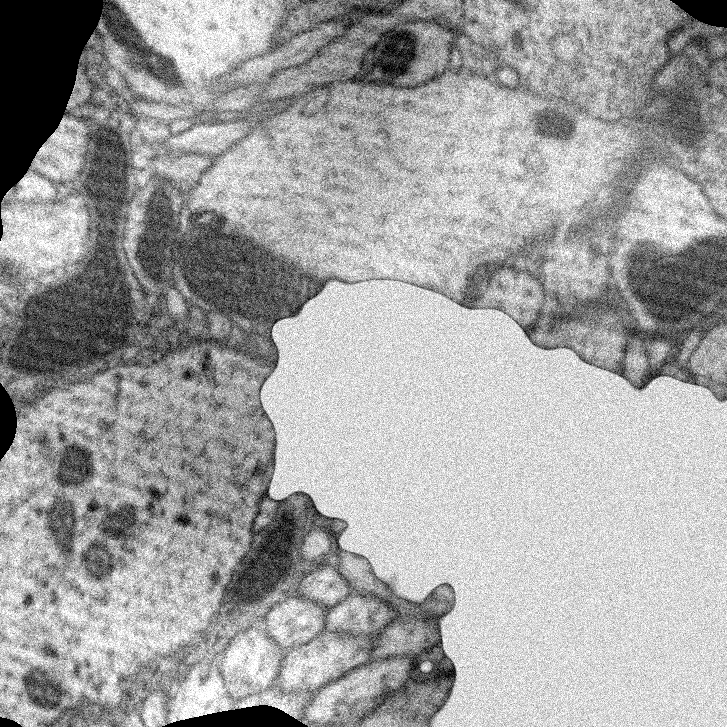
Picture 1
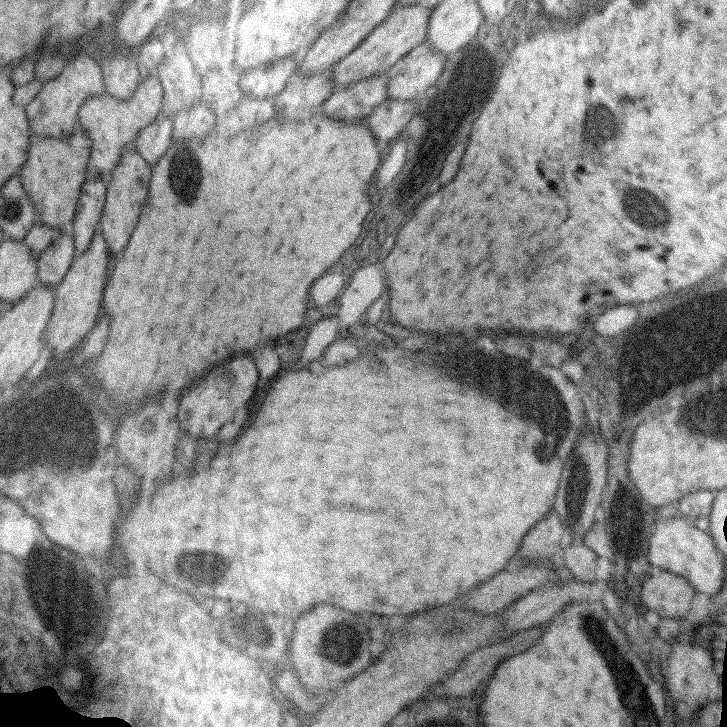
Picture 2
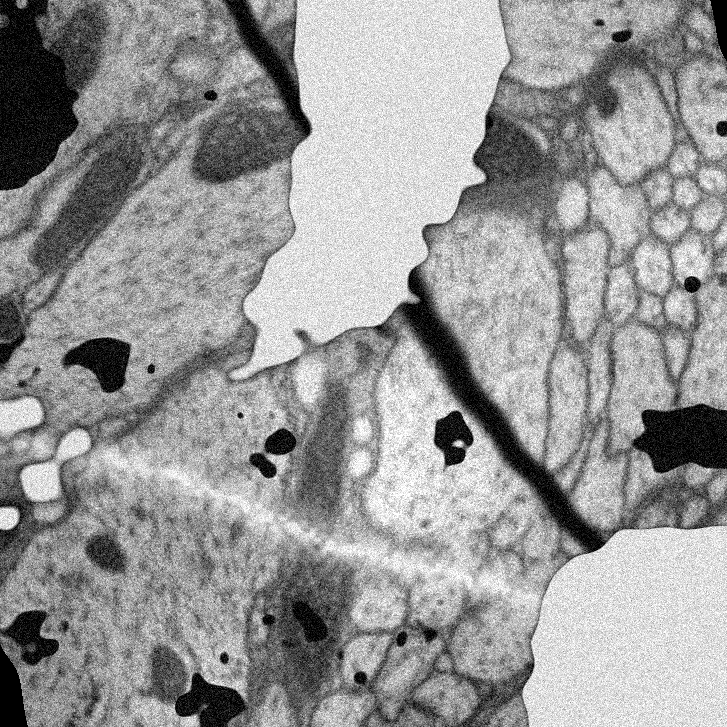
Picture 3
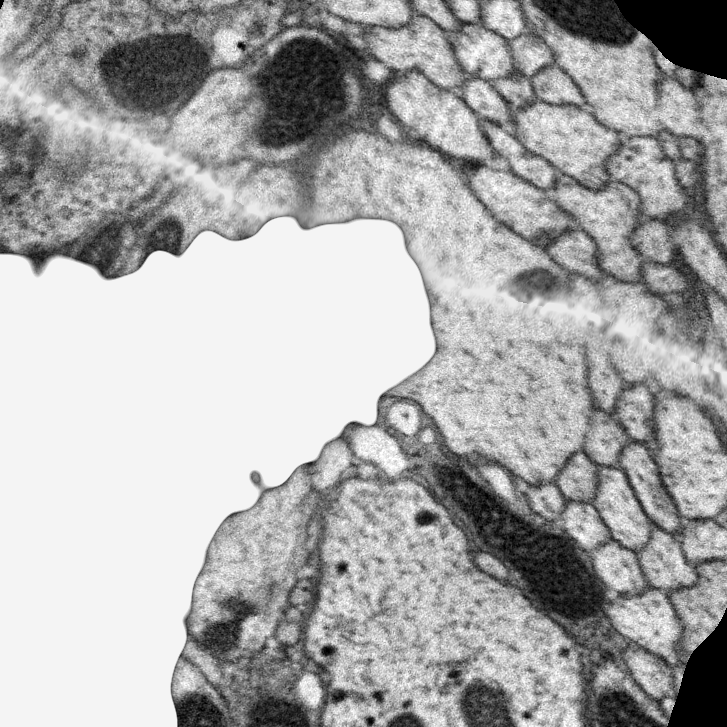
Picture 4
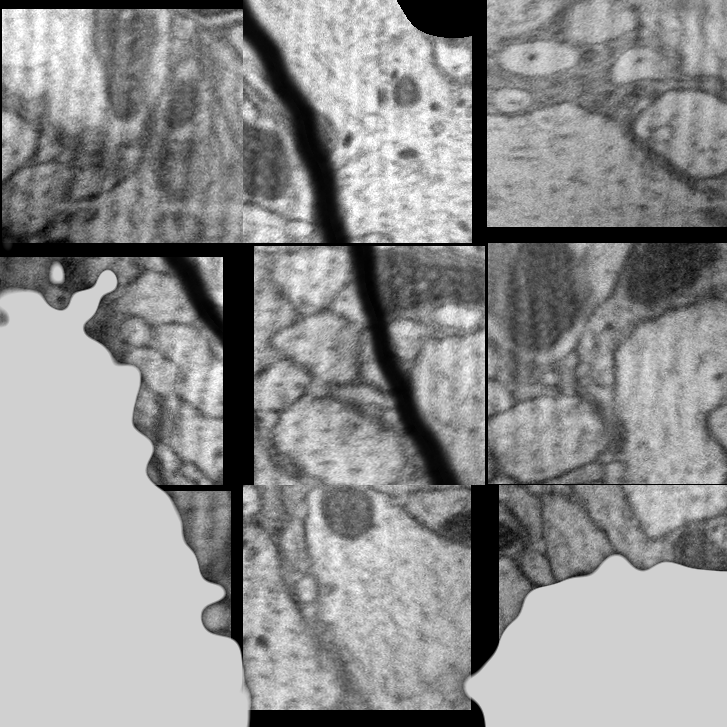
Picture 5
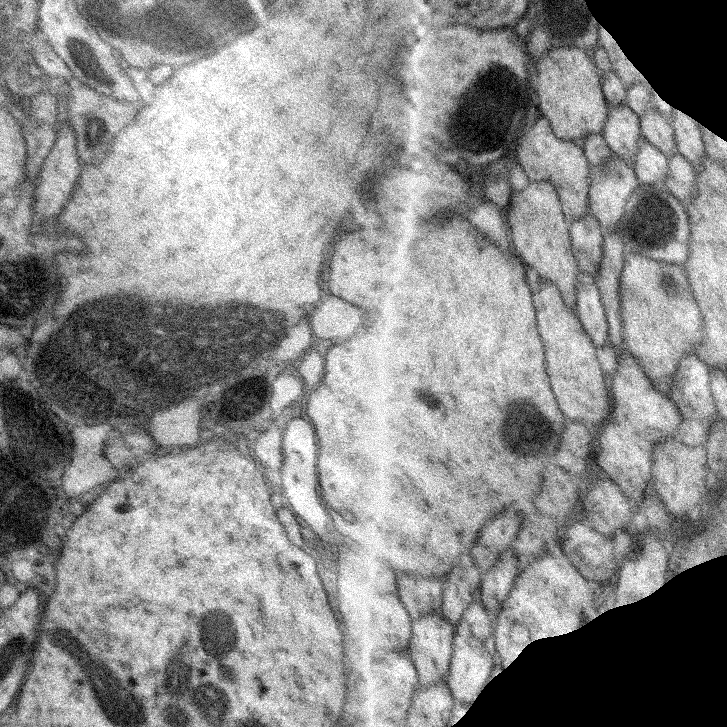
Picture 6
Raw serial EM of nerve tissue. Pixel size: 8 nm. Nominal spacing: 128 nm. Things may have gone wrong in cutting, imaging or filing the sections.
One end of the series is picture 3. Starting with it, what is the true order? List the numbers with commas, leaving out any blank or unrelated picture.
3, 5, 4, 2, 1, 6

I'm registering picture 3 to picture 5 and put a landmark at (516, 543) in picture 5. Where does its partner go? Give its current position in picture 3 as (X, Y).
(15, 322)

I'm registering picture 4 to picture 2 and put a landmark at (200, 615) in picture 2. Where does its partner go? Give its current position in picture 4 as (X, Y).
(125, 211)

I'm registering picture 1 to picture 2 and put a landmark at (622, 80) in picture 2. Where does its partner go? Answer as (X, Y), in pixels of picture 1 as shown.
(61, 594)

